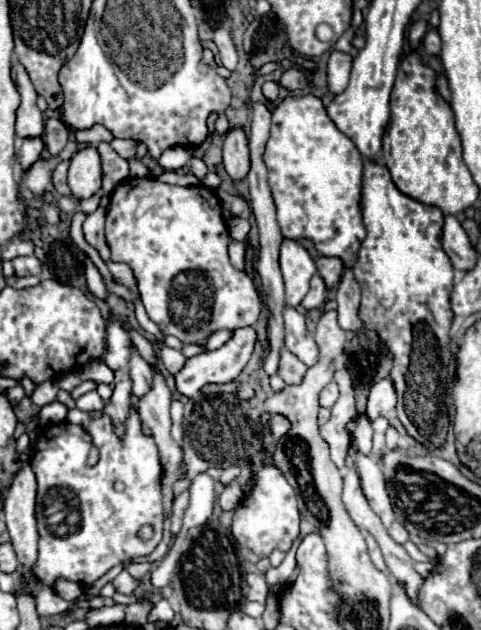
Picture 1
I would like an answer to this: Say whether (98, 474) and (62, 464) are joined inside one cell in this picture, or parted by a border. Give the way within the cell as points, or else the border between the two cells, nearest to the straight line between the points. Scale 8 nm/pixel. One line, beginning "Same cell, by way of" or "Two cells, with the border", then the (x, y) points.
Same cell, by way of (78, 482)

